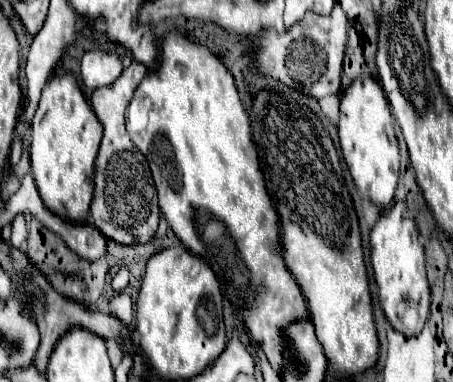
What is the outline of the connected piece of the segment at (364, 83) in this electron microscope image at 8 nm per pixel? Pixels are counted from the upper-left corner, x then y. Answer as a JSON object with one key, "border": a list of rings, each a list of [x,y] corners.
{"border":[[[371,76],[357,78],[341,96],[339,144],[353,182],[363,198],[369,198],[383,212],[389,210],[399,176],[399,146],[391,124],[391,108],[383,88]]]}

